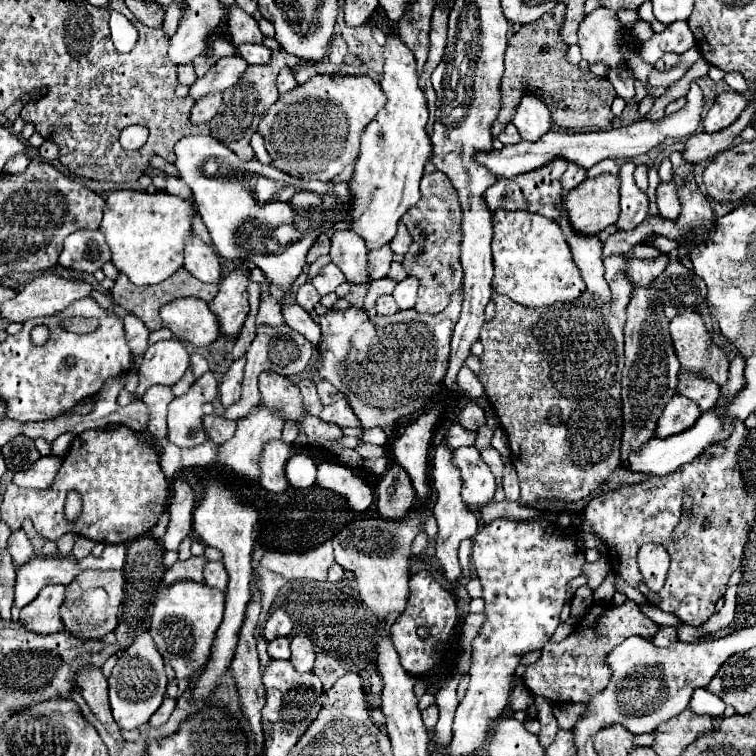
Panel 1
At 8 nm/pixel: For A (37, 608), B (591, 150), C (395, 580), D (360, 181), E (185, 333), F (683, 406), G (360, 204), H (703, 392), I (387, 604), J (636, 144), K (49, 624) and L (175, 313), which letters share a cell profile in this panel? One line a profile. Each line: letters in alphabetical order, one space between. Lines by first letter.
A K
B J
C I
D G
E L
F
H

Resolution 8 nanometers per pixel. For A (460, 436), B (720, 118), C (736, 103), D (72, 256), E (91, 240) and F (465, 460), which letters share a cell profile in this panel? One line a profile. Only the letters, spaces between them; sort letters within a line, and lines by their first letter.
A
B C
D E
F

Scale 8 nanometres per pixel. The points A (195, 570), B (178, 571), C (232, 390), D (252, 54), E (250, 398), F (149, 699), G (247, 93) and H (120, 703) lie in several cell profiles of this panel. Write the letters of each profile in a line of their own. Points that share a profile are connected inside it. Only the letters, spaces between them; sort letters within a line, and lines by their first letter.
A B
C
D
E
F H
G

